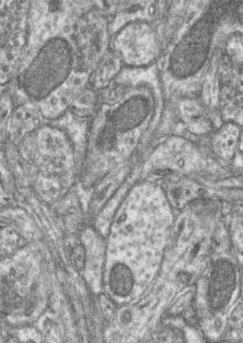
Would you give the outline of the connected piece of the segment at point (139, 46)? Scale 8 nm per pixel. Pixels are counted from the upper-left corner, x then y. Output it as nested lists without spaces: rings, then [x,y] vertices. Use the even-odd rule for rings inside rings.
[[[135,21],[125,25],[112,37],[110,49],[123,65],[147,66],[156,62],[162,50],[152,24]]]

